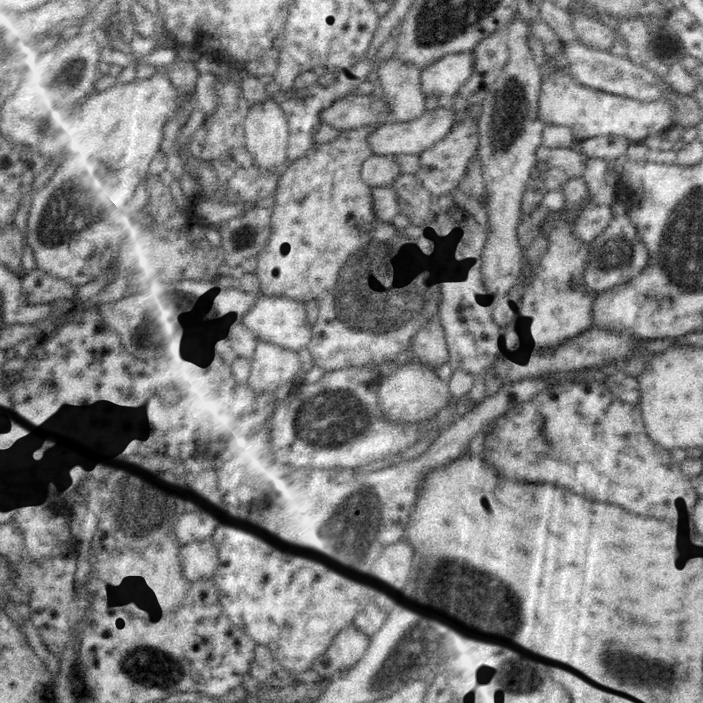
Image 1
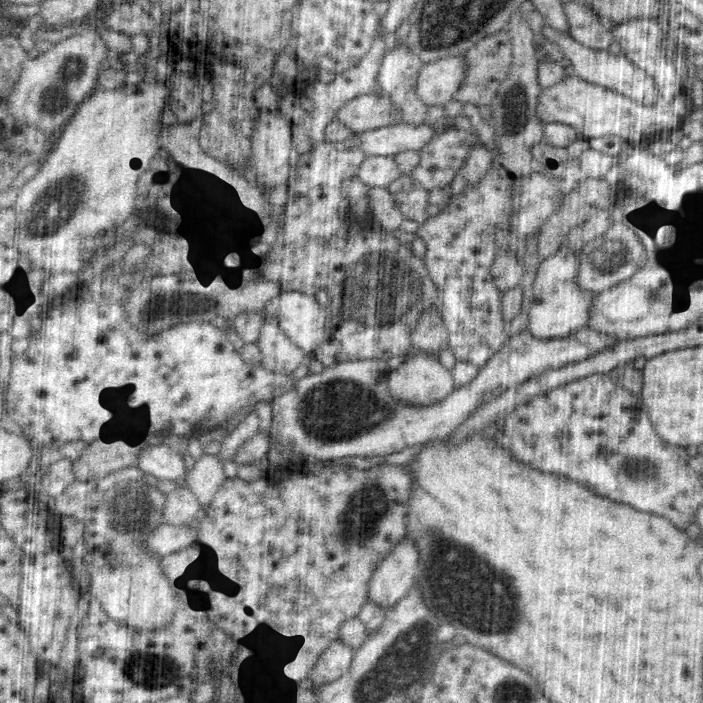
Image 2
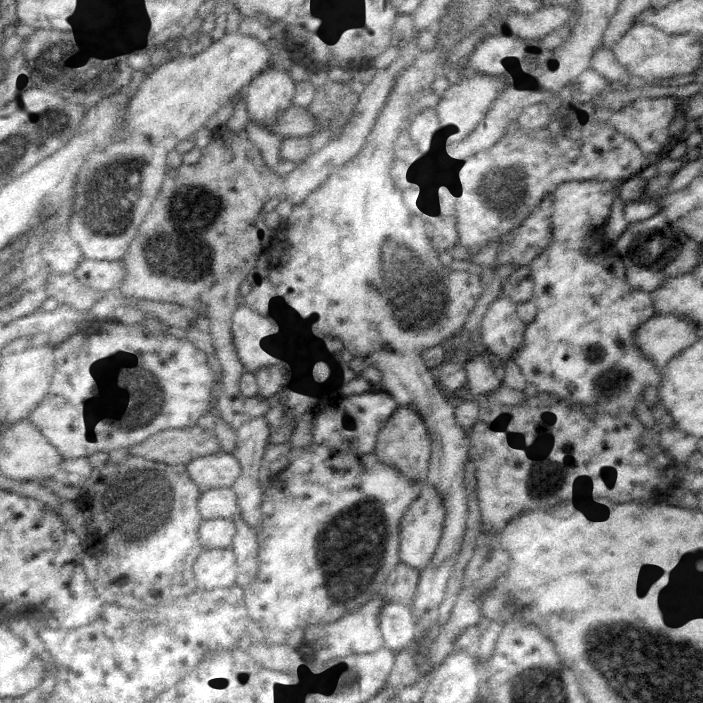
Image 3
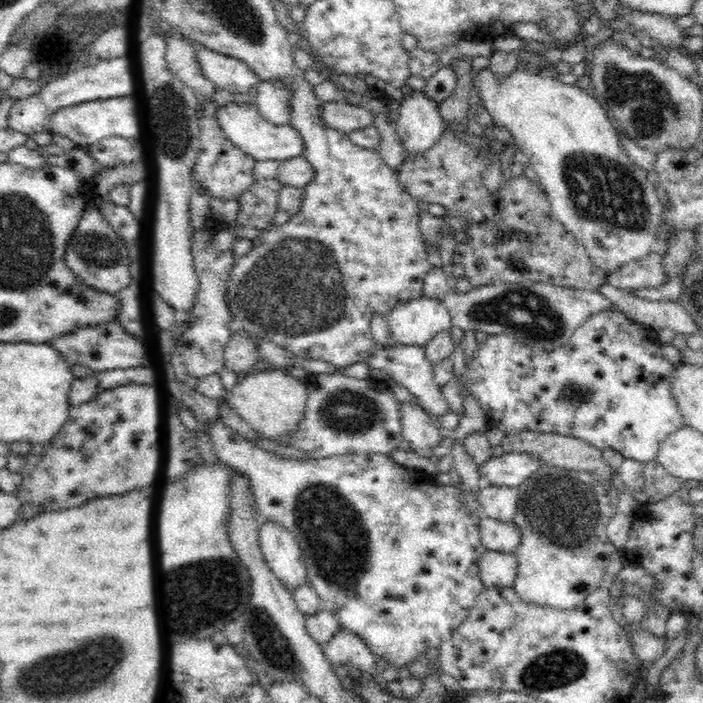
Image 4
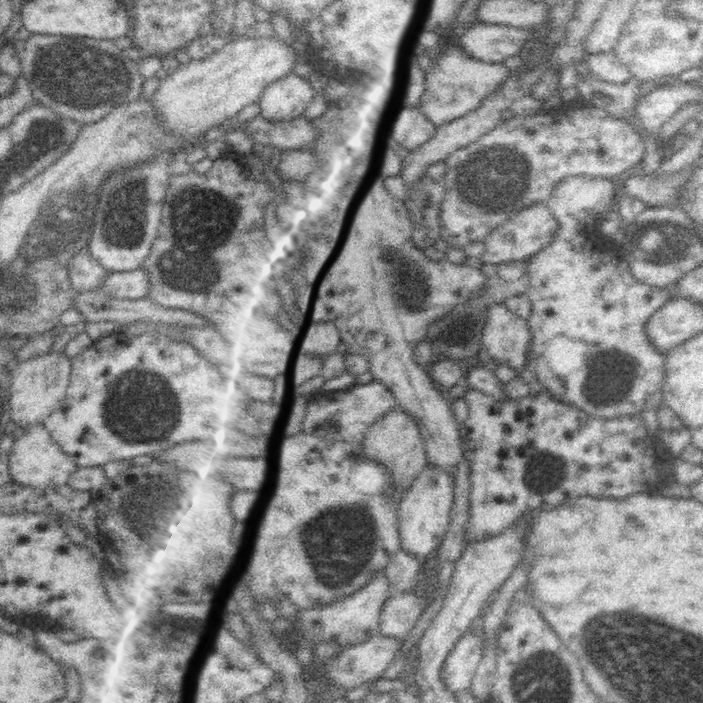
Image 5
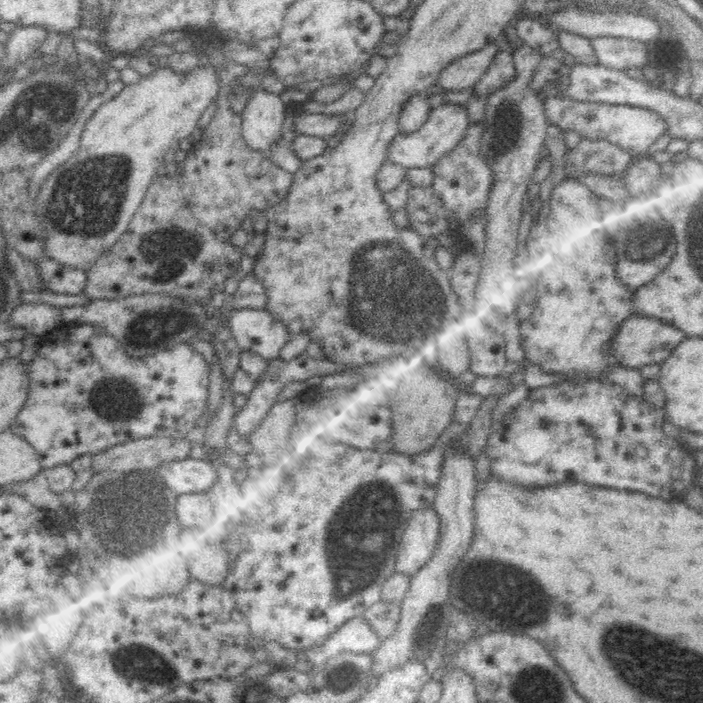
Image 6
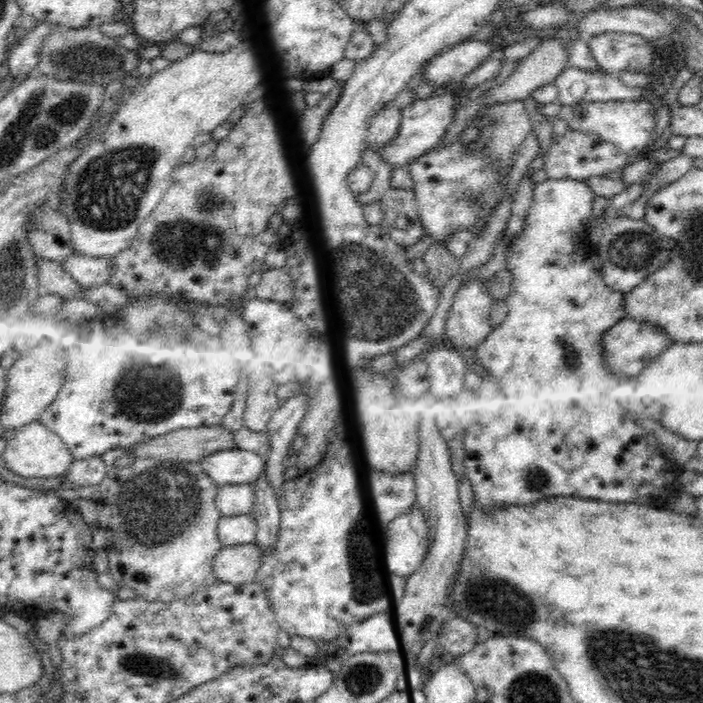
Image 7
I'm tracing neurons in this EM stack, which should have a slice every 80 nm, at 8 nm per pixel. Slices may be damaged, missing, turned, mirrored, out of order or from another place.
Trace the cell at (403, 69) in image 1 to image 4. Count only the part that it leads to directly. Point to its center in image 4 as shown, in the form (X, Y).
(273, 101)

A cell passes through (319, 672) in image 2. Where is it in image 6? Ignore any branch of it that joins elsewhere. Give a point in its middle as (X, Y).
(356, 637)

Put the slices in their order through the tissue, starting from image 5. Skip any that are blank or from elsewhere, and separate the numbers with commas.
5, 3, 7, 6, 4, 1, 2

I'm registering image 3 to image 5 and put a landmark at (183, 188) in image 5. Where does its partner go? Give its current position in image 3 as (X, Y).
(176, 179)

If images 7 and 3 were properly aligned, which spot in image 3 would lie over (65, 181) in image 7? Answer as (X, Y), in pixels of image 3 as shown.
(59, 185)

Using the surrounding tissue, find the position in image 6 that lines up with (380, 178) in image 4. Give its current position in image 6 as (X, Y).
(301, 183)

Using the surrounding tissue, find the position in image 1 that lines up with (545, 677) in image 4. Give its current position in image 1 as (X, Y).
(155, 674)

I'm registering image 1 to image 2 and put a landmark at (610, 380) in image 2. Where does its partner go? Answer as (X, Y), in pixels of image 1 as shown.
(602, 384)

